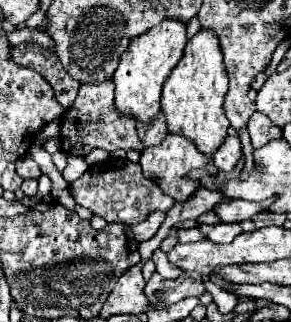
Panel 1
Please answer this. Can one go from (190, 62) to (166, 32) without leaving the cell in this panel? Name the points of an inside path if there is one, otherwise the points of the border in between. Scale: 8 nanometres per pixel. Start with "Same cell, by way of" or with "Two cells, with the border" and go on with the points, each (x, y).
Two cells, with the border (161, 111), (160, 100), (163, 85), (171, 71), (181, 60), (188, 40)

